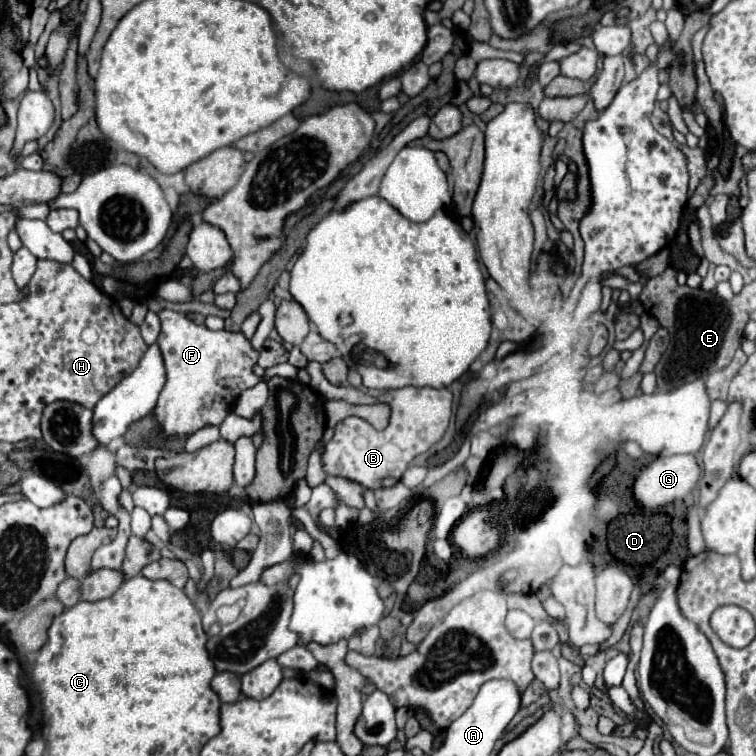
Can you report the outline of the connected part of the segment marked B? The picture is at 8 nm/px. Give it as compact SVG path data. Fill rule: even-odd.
M309 362L307 372L311 376L311 386L323 398L345 400L349 404L387 404L387 406L391 406L391 418L389 418L389 426L385 430L375 430L369 422L365 422L363 418L357 418L357 416L345 418L335 426L335 436L325 444L323 454L321 454L325 474L353 480L371 490L393 486L401 480L403 472L413 462L413 458L417 454L427 452L433 444L437 444L449 426L451 402L453 402L453 394L449 388L435 390L435 388L407 386L407 388L399 388L399 390L389 390L383 396L375 398L353 386L329 384L327 378L323 376L321 364L317 364L317 362Z

